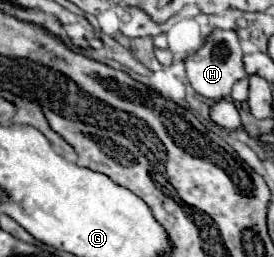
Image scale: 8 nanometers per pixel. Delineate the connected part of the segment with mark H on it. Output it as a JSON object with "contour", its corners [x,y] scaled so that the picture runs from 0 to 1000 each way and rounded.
{"contour":[[[777,117],[770,140],[748,156],[748,171],[675,233],[675,265],[682,265],[690,327],[719,366],[770,389],[836,381],[850,327],[901,296],[887,265],[887,202],[858,117]]]}

